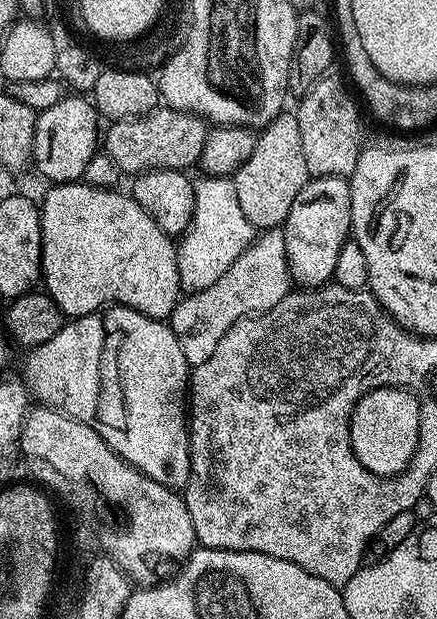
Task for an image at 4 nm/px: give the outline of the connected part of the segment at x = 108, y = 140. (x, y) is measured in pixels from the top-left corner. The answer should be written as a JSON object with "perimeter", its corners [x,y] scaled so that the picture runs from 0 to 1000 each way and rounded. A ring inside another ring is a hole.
{"perimeter":[[[357,174],[320,191],[275,191],[247,204],[254,205],[240,210],[240,246],[261,257],[275,278],[291,284],[330,281],[336,275],[435,276],[435,268],[453,263],[478,215],[476,199],[458,186],[389,174]]]}

